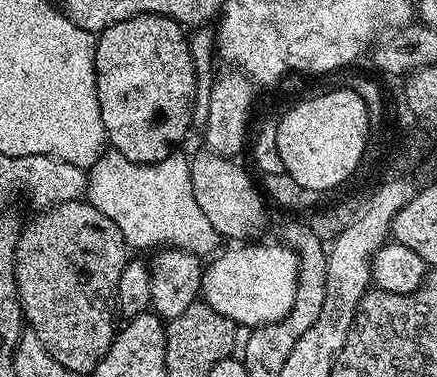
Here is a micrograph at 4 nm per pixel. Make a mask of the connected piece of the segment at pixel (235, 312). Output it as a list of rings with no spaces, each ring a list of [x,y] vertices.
[[[237,244],[232,247],[234,250],[222,249],[212,259],[214,262],[204,267],[201,276],[200,297],[215,308],[215,312],[227,316],[241,328],[256,328],[283,320],[283,316],[291,312],[291,304],[295,304],[296,254],[285,244],[253,245],[257,244]]]

